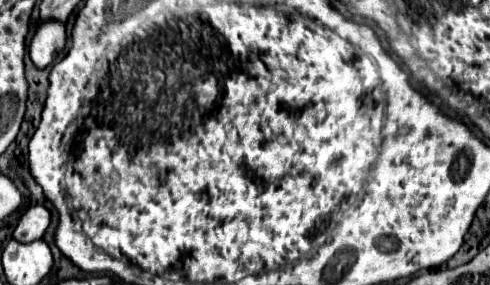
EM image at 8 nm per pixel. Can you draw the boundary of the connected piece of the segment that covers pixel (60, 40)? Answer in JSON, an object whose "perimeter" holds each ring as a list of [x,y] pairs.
{"perimeter":[[[60,21],[42,23],[30,43],[30,59],[36,69],[46,69],[66,45],[66,25]]]}

